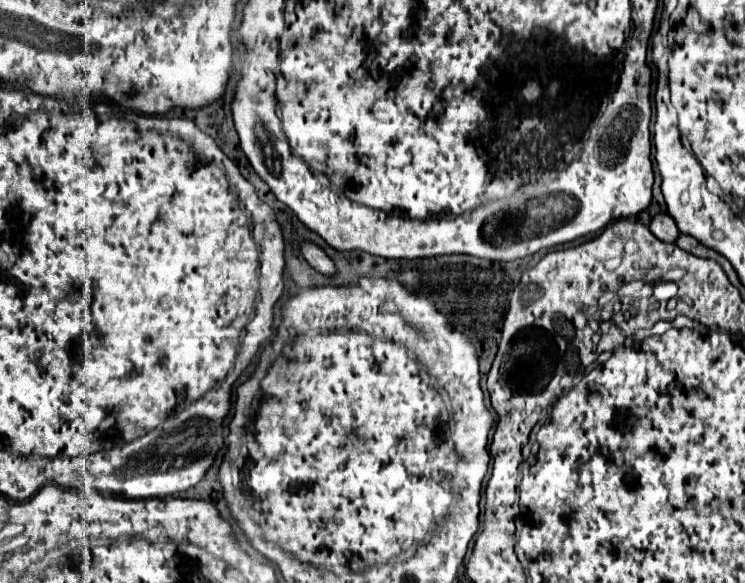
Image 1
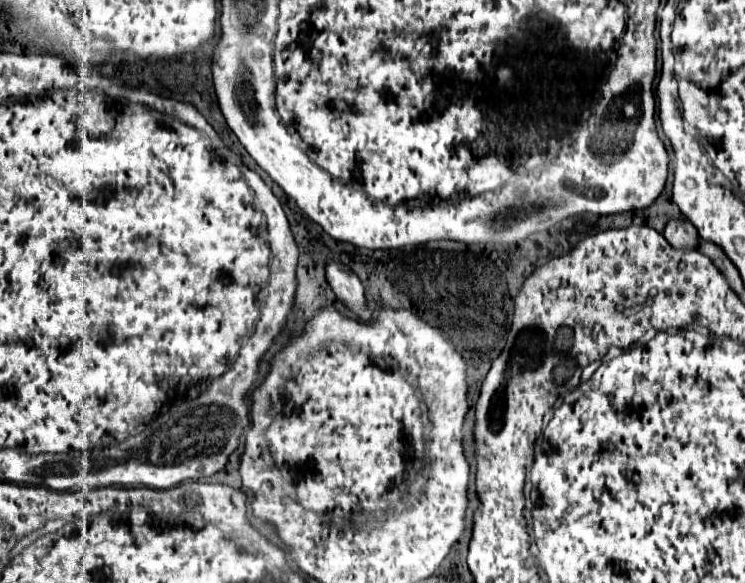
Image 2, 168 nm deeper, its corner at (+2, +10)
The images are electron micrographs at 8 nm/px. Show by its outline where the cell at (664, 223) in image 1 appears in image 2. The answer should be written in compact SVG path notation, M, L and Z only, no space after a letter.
M670 220L666 224L664 238L676 248L690 248L690 250L696 250L698 240L700 240L696 228L688 220L684 220L684 222L682 220Z

